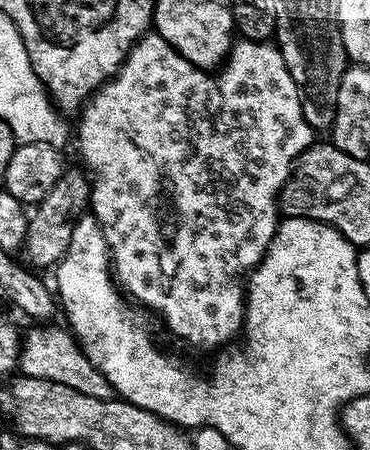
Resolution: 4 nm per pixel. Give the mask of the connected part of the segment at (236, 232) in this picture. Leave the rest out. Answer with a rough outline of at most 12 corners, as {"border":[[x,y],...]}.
{"border":[[157,31],[78,119],[121,292],[194,349],[316,141],[270,41]]}

